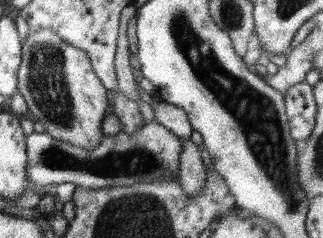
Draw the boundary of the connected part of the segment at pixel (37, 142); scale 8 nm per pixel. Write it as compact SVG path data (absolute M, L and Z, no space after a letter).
M155 120L146 123L137 132L130 133L119 132L117 135L107 135L100 141L97 149L82 150L77 149L76 145L70 145L68 141L60 141L48 133L32 133L26 138L26 177L28 183L36 188L45 185L74 183L84 189L98 189L108 187L132 187L136 183L156 183L176 179L179 177L180 159L182 152L182 140L172 134L168 129L156 123Z

